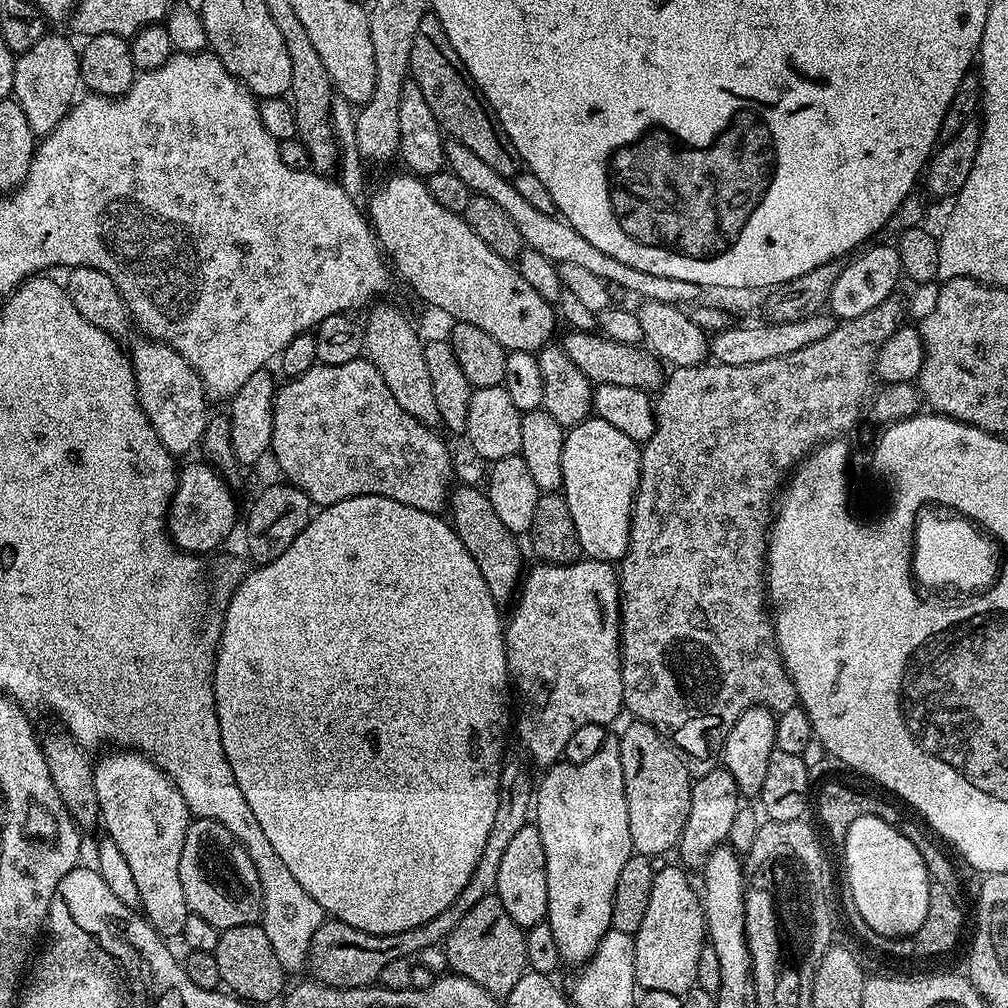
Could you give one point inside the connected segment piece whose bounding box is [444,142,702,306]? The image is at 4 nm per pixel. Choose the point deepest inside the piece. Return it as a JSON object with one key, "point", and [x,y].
{"point":[551,236]}

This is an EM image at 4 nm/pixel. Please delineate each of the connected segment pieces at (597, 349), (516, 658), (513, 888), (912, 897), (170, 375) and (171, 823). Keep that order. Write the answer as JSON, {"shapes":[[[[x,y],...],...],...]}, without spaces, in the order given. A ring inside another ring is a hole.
{"shapes":[[[[565,331],[562,347],[566,358],[586,374],[593,385],[630,386],[649,394],[659,393],[664,387],[666,368],[655,352],[644,346],[614,342],[596,332]]],[[[581,558],[573,564],[545,564],[535,565],[537,568],[527,569],[522,583],[518,588],[518,595],[511,605],[512,617],[507,617],[504,625],[504,649],[508,674],[514,685],[514,692],[520,695],[520,717],[515,717],[514,732],[520,735],[524,748],[543,766],[551,766],[563,757],[566,742],[582,726],[591,724],[611,725],[610,722],[624,708],[624,687],[622,686],[622,666],[620,665],[620,577],[617,569],[606,560],[589,560]]],[[[535,823],[522,826],[522,830],[514,834],[510,846],[506,846],[506,854],[502,854],[502,862],[498,866],[494,895],[500,899],[502,906],[506,906],[506,914],[510,914],[520,928],[527,930],[535,924],[545,923],[548,915],[546,854],[542,850],[542,834],[538,834]]],[[[862,817],[849,828],[842,845],[844,862],[842,872],[846,877],[850,894],[862,918],[872,930],[883,936],[899,938],[911,936],[926,922],[926,910],[930,906],[930,877],[926,863],[917,847],[902,834],[895,824],[887,824],[878,817]]],[[[139,339],[130,347],[130,359],[136,375],[138,402],[150,426],[154,426],[158,442],[162,442],[162,446],[166,446],[166,450],[176,458],[181,458],[187,452],[196,452],[201,447],[203,432],[210,417],[210,396],[200,375],[169,344],[161,344],[159,340]]],[[[112,750],[109,756],[95,761],[92,773],[100,807],[99,823],[102,828],[104,824],[103,831],[116,843],[118,850],[122,850],[122,858],[126,858],[134,874],[140,899],[139,911],[159,936],[179,937],[190,914],[186,894],[182,894],[182,878],[178,878],[178,862],[182,858],[182,846],[190,823],[186,798],[182,798],[178,786],[174,786],[172,779],[153,760],[135,750]]]]}

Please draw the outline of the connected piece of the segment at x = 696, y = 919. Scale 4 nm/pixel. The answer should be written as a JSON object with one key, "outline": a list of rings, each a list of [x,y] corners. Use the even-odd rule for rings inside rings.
{"outline":[[[683,867],[656,868],[654,886],[650,889],[650,903],[646,918],[636,931],[634,942],[634,974],[643,991],[666,990],[681,998],[697,987],[698,958],[706,947],[704,906],[701,893]]]}

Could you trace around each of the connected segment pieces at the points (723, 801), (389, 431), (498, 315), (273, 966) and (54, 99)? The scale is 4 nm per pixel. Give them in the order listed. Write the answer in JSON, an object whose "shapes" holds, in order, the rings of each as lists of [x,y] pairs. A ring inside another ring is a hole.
{"shapes":[[[[723,766],[709,767],[705,776],[697,775],[692,785],[690,794],[690,814],[686,818],[686,826],[680,835],[678,853],[679,863],[685,869],[703,869],[707,858],[716,848],[721,847],[727,841],[730,834],[730,825],[734,823],[734,814],[742,807],[740,787],[734,782],[728,769]]],[[[361,358],[354,362],[346,362],[342,366],[330,366],[318,362],[302,375],[293,376],[284,383],[279,385],[272,411],[274,434],[272,435],[270,456],[271,459],[276,459],[277,466],[284,471],[283,479],[295,484],[297,488],[305,492],[312,500],[313,505],[337,504],[346,498],[354,498],[355,496],[381,496],[382,498],[394,498],[394,502],[402,502],[402,506],[414,506],[414,510],[439,513],[440,507],[442,509],[445,507],[450,495],[450,485],[454,480],[453,453],[444,445],[444,440],[439,436],[439,431],[436,428],[426,427],[422,422],[418,422],[418,418],[406,414],[406,410],[402,410],[402,406],[398,406],[398,398],[394,398],[394,394],[390,394],[390,386],[386,386],[382,374],[378,374],[378,370],[372,365],[371,360]]],[[[415,174],[403,175],[390,177],[384,188],[378,189],[376,193],[373,191],[368,197],[366,207],[366,216],[391,267],[398,276],[400,271],[401,278],[430,307],[453,316],[453,321],[479,326],[508,352],[539,353],[555,337],[552,335],[556,332],[556,324],[558,325],[557,309],[522,278],[513,261],[504,260],[490,250],[470,228],[461,213],[446,210],[446,206],[438,206],[421,177]]],[[[259,923],[223,929],[214,955],[221,975],[220,983],[231,995],[253,1005],[268,1004],[271,1000],[276,1002],[281,999],[286,988],[286,973],[282,962],[278,962],[278,954],[274,954],[274,946],[270,946],[270,938],[266,938]]],[[[46,34],[29,52],[19,53],[12,65],[12,96],[26,113],[26,122],[38,138],[51,134],[62,122],[78,99],[82,83],[80,80],[80,53],[64,36]]]]}

